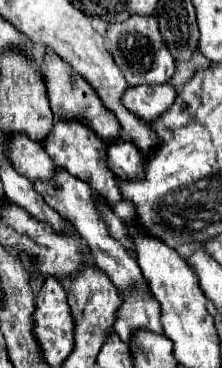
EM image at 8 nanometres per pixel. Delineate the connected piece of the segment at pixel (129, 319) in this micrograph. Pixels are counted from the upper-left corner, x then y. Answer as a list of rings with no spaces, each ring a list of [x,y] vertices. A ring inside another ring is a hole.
[[[123,291],[123,307],[119,307],[119,315],[115,319],[115,333],[129,343],[131,333],[135,329],[147,329],[153,333],[163,333],[161,329],[161,309],[159,303],[145,295],[145,291]]]

